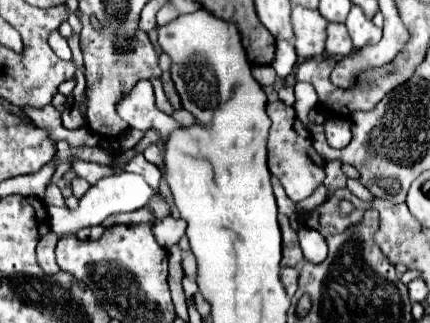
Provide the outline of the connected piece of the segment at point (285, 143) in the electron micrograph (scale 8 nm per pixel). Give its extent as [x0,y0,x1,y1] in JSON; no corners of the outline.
[267,100,325,202]

